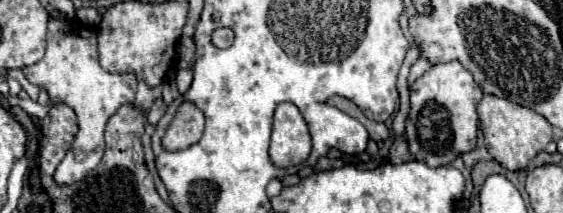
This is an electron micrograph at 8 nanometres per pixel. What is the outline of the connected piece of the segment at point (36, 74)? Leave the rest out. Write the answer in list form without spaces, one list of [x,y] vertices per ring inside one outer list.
[[[50,19],[46,55],[38,63],[24,67],[24,75],[28,77],[30,83],[44,87],[52,103],[66,103],[68,107],[74,109],[80,131],[72,143],[70,153],[66,153],[58,169],[60,177],[64,175],[64,185],[82,181],[102,161],[104,127],[108,119],[118,111],[120,105],[134,101],[138,87],[136,75],[104,71],[98,61],[96,31],[82,27],[78,21],[66,21],[66,19]]]

